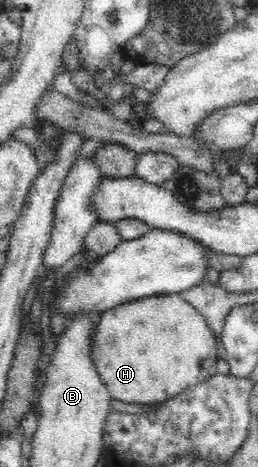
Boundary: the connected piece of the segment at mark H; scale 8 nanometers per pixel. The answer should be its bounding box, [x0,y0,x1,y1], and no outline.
[91,294,221,404]

